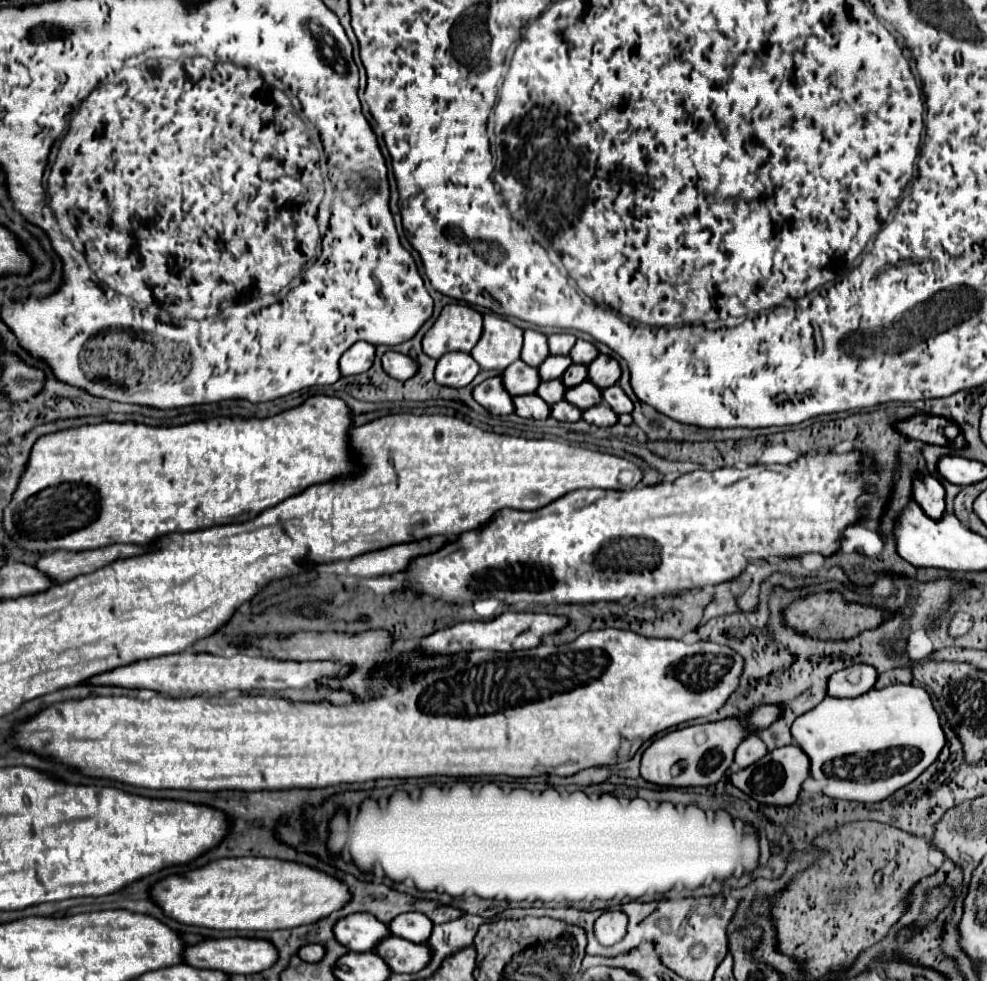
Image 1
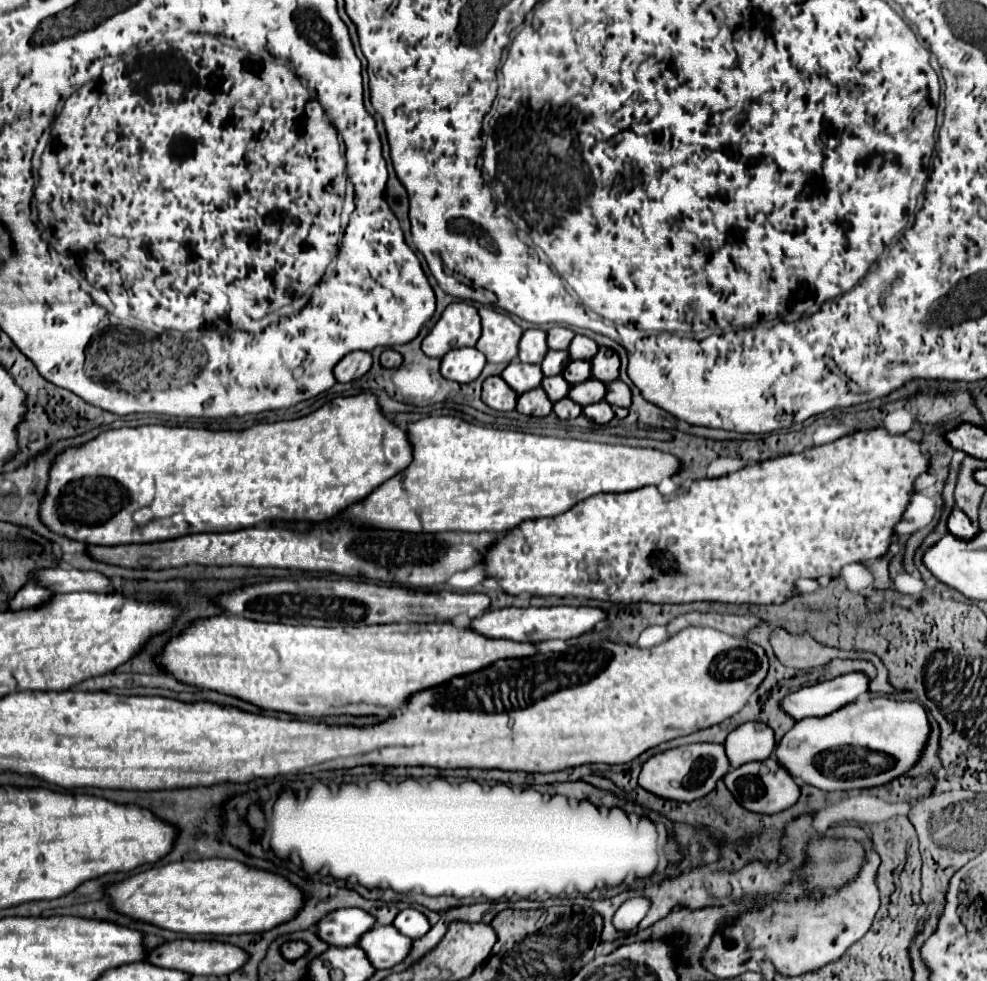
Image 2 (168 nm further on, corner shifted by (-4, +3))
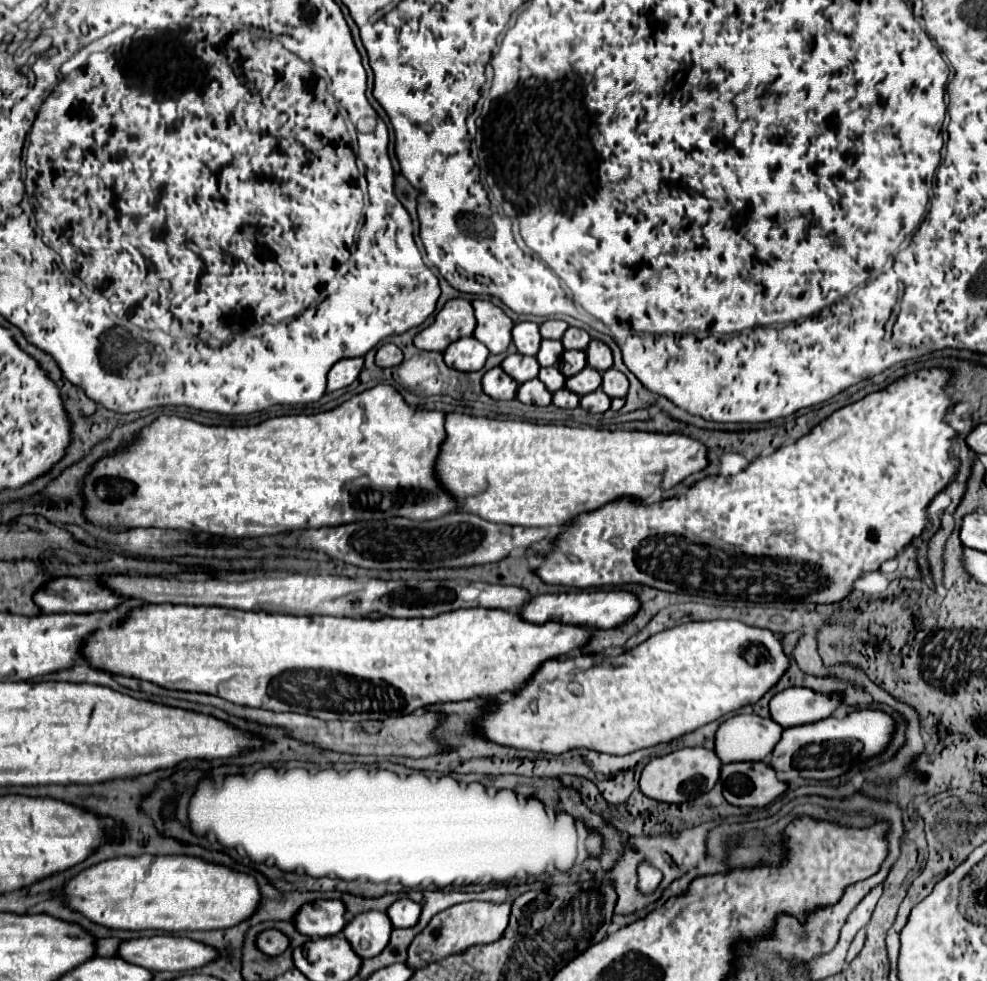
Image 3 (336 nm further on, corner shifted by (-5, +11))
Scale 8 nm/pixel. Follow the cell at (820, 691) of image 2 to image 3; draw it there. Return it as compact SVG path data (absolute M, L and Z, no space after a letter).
M787 688L771 698L769 712L771 720L781 728L793 728L829 718L839 702L839 694L823 696L809 688Z

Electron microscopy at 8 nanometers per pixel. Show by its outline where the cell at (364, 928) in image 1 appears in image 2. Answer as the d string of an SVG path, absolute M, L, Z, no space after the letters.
M344 908L328 914L318 922L318 936L330 946L352 946L364 932L372 930L376 918L362 908Z

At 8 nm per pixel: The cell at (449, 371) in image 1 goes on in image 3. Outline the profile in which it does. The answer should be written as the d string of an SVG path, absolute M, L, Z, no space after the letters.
M469 336L469 338L451 342L443 352L443 356L449 368L461 370L461 372L477 372L485 366L489 350L477 338Z

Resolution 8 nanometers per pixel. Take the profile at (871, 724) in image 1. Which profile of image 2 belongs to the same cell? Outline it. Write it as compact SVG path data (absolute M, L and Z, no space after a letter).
M874 696L870 700L850 702L842 706L840 710L822 718L798 720L792 726L792 730L788 730L784 738L780 740L776 756L780 758L780 764L784 764L784 768L790 770L794 778L800 778L826 792L832 792L832 790L848 792L848 790L884 786L886 782L906 774L920 760L922 752L926 750L928 738L930 738L930 722L928 722L926 710L918 702Z

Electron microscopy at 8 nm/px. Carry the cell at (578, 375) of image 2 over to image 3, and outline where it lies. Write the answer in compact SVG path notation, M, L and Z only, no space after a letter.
M569 350L563 354L561 362L559 362L559 370L561 374L565 374L567 378L581 372L583 368L587 366L587 358L585 358L585 352L581 350Z

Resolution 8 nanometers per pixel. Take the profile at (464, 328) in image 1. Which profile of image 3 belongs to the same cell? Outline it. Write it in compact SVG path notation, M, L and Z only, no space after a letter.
M455 298L441 308L433 324L423 328L413 338L413 344L419 350L443 352L453 340L471 336L473 330L475 330L475 314L471 302L465 298Z

